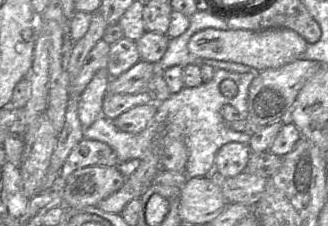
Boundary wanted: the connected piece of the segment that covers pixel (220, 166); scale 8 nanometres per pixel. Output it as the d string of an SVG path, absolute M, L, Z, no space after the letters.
M229 142L219 148L214 159L214 170L224 177L233 177L242 173L251 151L249 146L239 142Z

